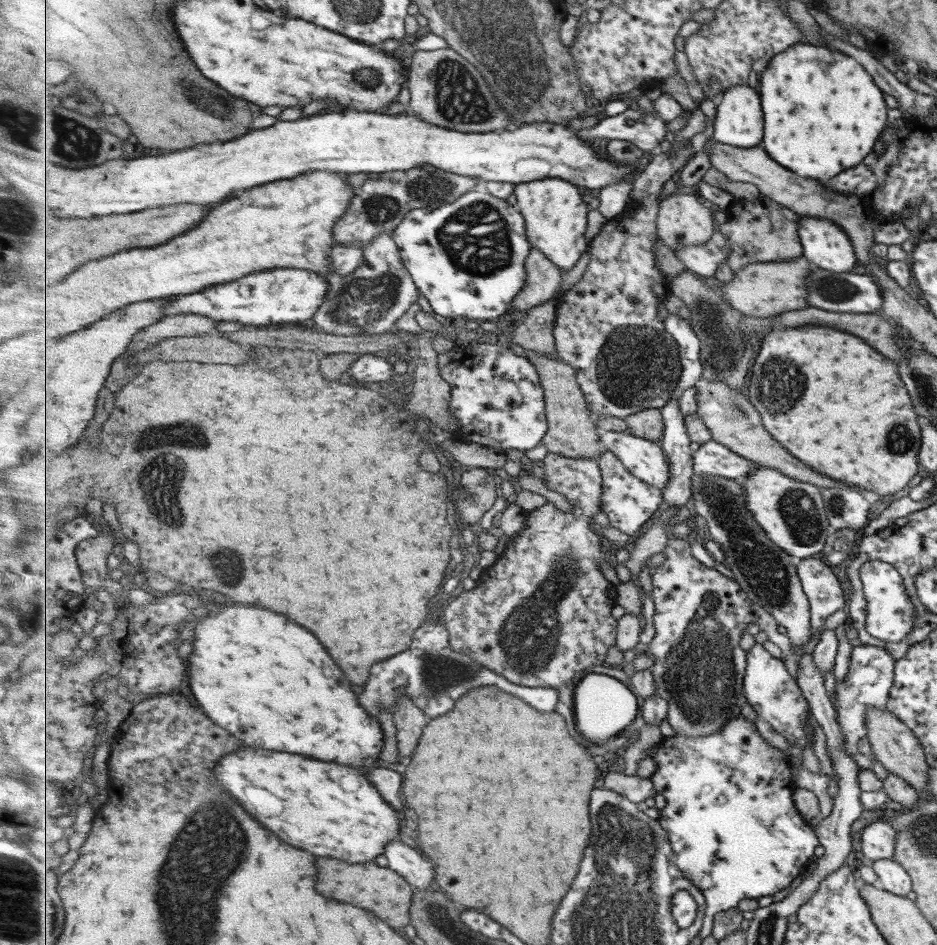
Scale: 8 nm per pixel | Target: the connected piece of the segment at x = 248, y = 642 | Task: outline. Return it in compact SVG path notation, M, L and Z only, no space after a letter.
M222 604L220 610L216 610L214 614L210 614L208 618L195 619L197 622L195 635L191 638L194 640L194 656L190 656L190 674L192 674L192 688L194 694L198 696L198 700L202 702L202 706L206 708L208 716L212 716L220 726L226 726L232 734L240 736L240 740L246 740L250 746L254 748L268 748L268 750L294 750L296 754L310 754L314 758L322 758L322 760L330 760L330 762L340 762L340 764L350 764L350 766L360 766L366 758L370 758L366 764L368 767L374 766L374 762L380 758L382 750L384 750L384 730L381 722L376 716L368 714L360 702L358 702L358 694L352 688L352 682L348 680L348 676L342 672L342 668L334 662L334 658L330 656L330 652L324 648L324 644L320 646L320 640L316 634L312 634L308 628L300 628L300 624L296 624L294 620L290 620L288 616L268 610L268 608L260 608L256 604L238 604L238 606L230 606L230 604Z

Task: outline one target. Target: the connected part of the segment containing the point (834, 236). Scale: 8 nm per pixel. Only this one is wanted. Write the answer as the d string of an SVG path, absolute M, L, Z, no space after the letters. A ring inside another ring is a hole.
M804 216L800 222L804 258L813 266L846 273L856 266L856 250L848 234L832 220Z

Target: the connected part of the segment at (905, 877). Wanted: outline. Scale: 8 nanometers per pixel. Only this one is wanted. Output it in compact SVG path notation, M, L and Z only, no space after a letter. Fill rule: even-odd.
M893 859L874 860L870 866L878 877L880 888L902 897L906 897L912 890L913 884L910 875Z

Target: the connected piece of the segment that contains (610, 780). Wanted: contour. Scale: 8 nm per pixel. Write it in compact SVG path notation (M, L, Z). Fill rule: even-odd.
M616 772L604 780L604 787L609 790L616 790L623 796L630 798L632 802L641 803L649 797L655 797L657 790L651 778L641 778L637 775L625 775L623 772Z

